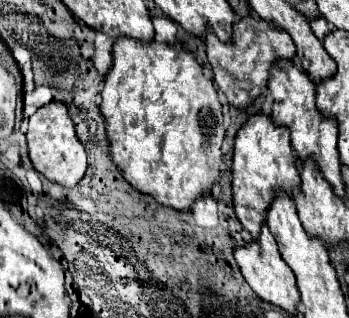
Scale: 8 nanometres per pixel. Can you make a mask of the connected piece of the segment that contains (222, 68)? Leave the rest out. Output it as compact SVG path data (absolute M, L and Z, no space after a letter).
M242 18L234 24L234 40L230 44L220 42L210 30L206 34L206 52L214 72L214 84L226 94L230 106L244 110L260 96L262 88L268 84L272 64L276 60L292 60L296 46L286 32L266 24L262 18Z

